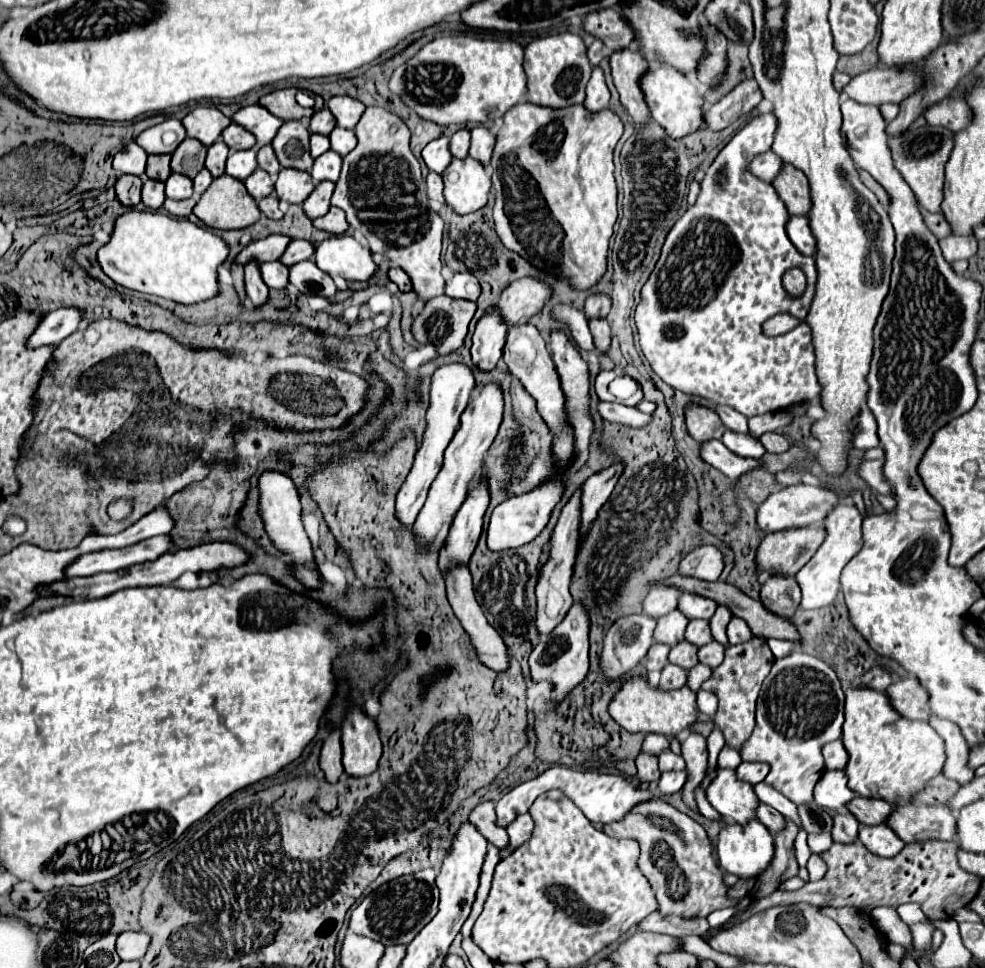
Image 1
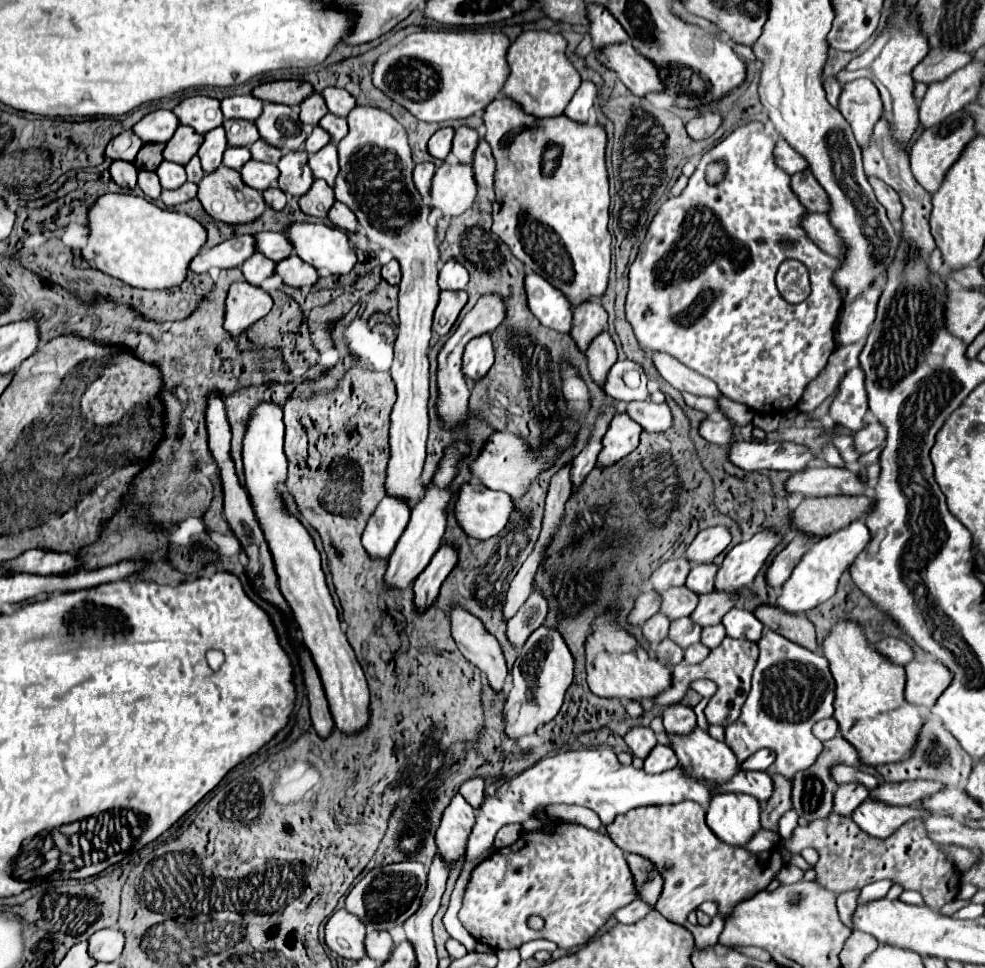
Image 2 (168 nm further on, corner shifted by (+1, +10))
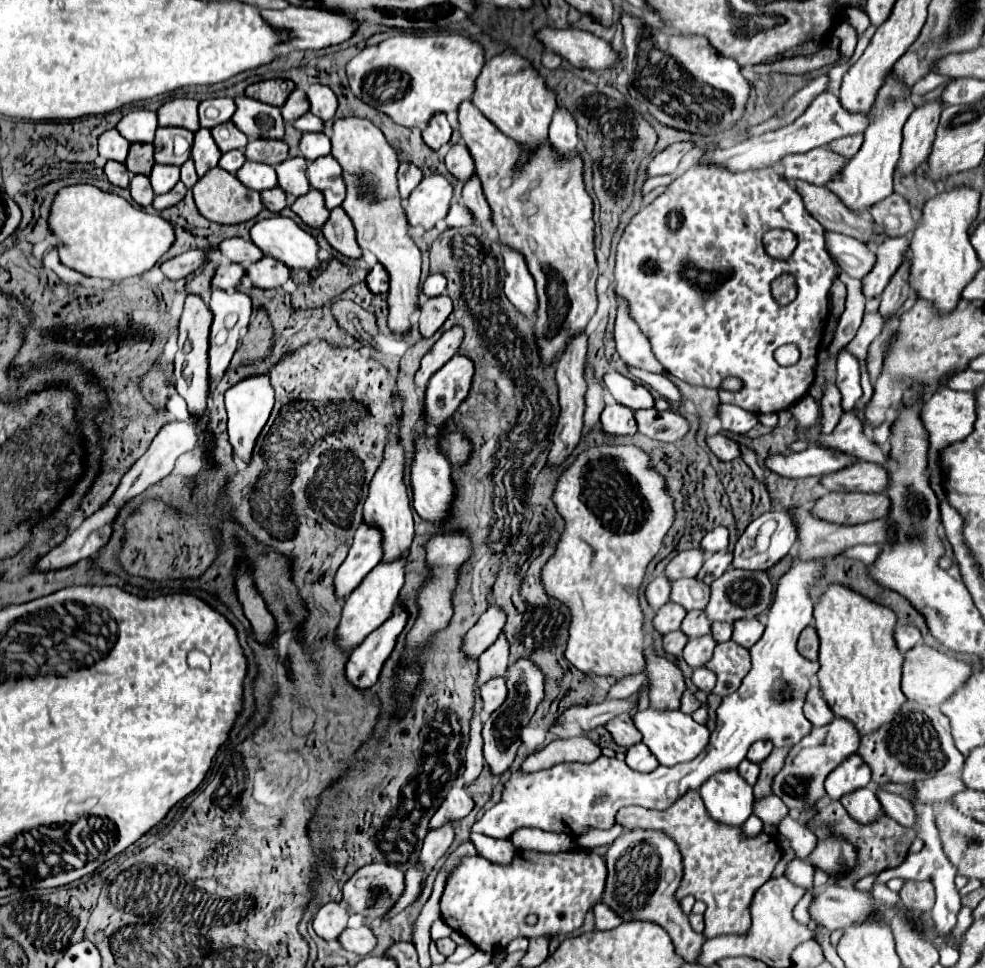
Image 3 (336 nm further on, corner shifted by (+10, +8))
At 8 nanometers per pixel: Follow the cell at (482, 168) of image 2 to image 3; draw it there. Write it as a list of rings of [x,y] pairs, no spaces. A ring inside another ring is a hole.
[[[473,174],[473,178],[469,178],[469,182],[465,182],[465,186],[463,186],[463,204],[473,212],[477,222],[491,218],[491,210],[483,196],[481,180],[477,178],[477,174]]]

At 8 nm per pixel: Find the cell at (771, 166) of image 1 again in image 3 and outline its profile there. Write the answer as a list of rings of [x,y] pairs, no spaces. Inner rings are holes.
[[[813,148],[809,154],[787,154],[781,160],[783,176],[787,180],[805,180],[815,186],[823,186],[833,174],[845,168],[847,160],[829,148]]]

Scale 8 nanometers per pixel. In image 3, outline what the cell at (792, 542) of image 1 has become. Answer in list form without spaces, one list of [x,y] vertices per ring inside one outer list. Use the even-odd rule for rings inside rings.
[[[829,492],[815,500],[811,514],[833,524],[863,524],[885,518],[889,498],[885,494],[861,492]]]

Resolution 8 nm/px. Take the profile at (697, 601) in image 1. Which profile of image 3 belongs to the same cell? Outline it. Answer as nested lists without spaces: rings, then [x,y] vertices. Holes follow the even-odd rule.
[[[717,552],[717,554],[709,554],[705,560],[705,566],[701,566],[697,578],[701,578],[701,582],[711,584],[713,580],[717,580],[729,566],[731,566],[733,554],[731,552]]]

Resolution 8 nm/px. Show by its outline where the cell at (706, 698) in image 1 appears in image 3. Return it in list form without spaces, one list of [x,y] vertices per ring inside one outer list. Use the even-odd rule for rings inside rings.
[[[695,668],[693,676],[691,676],[693,684],[703,690],[703,692],[711,692],[715,688],[715,674],[709,672],[707,668]]]

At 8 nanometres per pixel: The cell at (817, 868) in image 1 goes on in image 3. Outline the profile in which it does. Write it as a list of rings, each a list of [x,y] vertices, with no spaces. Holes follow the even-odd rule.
[[[787,816],[781,824],[779,824],[779,832],[783,838],[787,838],[791,842],[791,850],[795,852],[795,856],[799,860],[807,860],[809,852],[813,850],[817,838],[797,820],[793,820],[791,816]]]

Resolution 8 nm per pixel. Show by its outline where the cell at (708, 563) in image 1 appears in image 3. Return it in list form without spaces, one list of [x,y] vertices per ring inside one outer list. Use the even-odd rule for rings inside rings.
[[[717,526],[713,530],[709,530],[703,540],[701,540],[701,550],[705,550],[705,554],[715,554],[715,552],[721,552],[721,550],[727,550],[727,528],[723,526]]]

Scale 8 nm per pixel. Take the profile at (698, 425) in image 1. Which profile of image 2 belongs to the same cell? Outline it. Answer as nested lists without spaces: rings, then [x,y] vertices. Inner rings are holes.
[[[726,418],[724,420],[704,420],[700,426],[700,436],[712,444],[730,446],[736,440],[736,434],[732,430],[734,426]]]

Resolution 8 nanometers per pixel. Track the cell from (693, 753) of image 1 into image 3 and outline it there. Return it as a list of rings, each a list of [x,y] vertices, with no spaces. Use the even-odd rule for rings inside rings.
[[[653,656],[647,662],[647,674],[651,680],[649,690],[651,706],[657,710],[679,710],[681,694],[685,692],[681,670],[673,662],[661,656]]]

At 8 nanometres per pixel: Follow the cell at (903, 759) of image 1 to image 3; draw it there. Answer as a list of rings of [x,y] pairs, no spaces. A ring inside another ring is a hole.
[[[831,584],[815,606],[815,630],[819,634],[819,688],[837,718],[855,722],[859,736],[891,722],[907,700],[901,692],[903,656],[895,648],[895,614],[845,586]]]

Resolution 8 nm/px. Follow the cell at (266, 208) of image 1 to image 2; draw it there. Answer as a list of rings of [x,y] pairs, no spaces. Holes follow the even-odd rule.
[[[268,188],[268,190],[264,190],[264,200],[274,210],[282,210],[286,206],[286,194],[280,188]]]

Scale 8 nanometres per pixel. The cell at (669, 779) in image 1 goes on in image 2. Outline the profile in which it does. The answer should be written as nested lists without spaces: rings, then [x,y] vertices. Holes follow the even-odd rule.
[[[656,744],[656,748],[652,748],[650,754],[644,758],[644,772],[648,774],[658,774],[674,766],[678,766],[678,758],[668,746],[662,746],[662,744]]]

